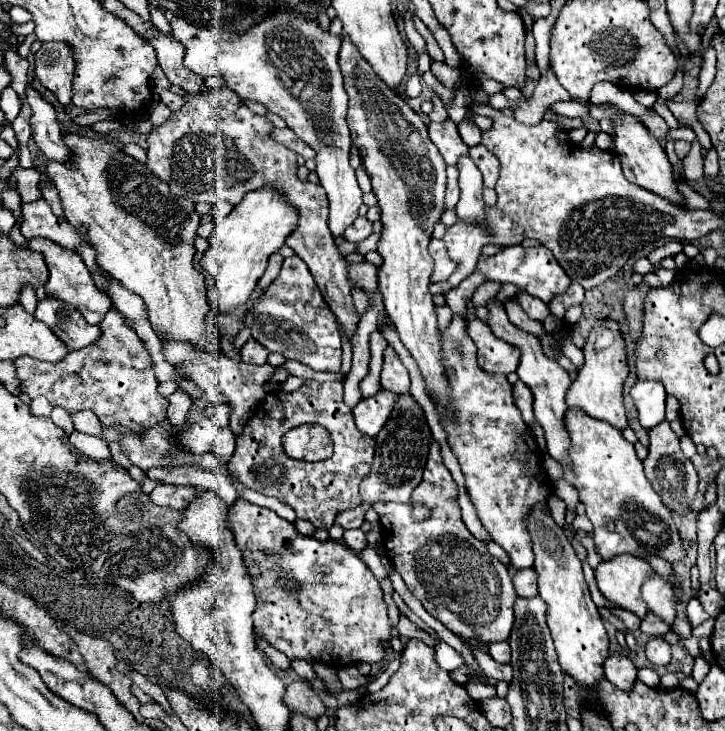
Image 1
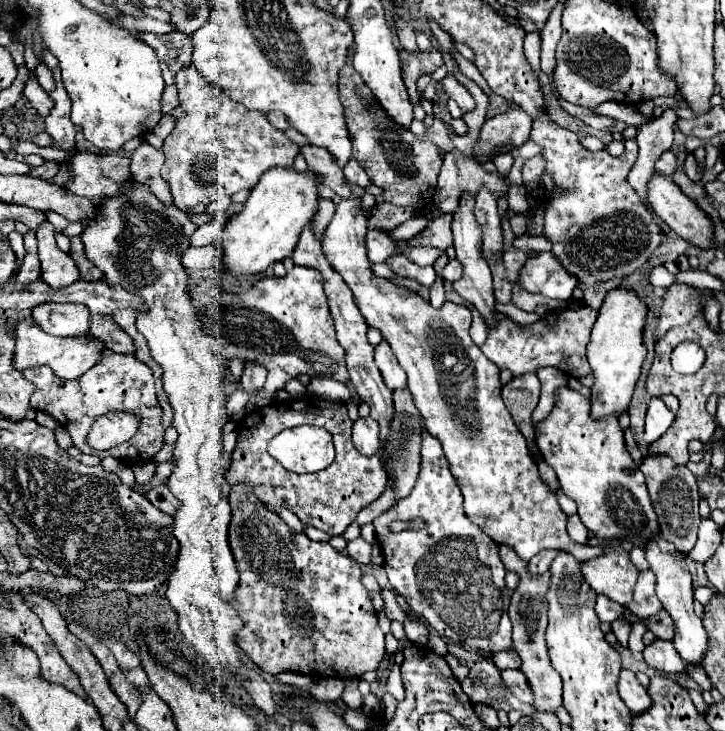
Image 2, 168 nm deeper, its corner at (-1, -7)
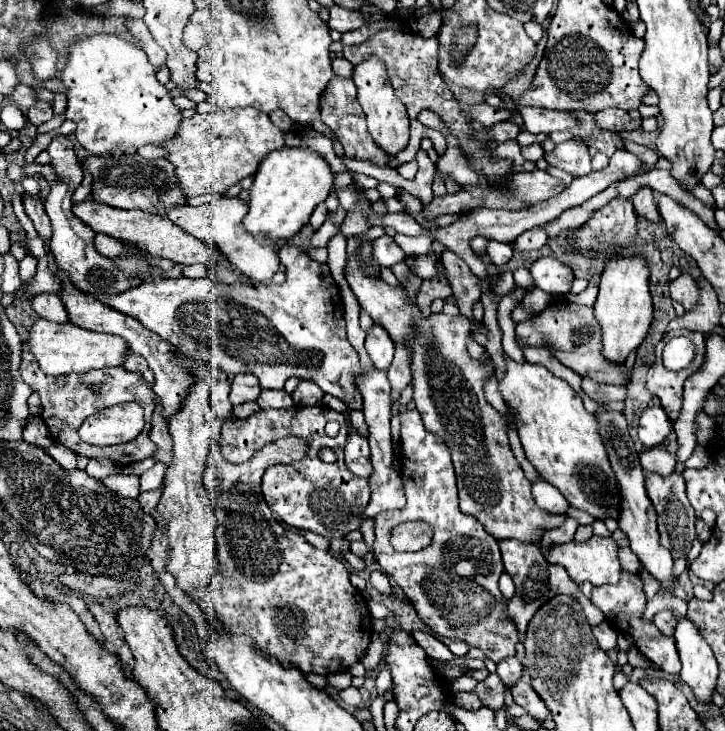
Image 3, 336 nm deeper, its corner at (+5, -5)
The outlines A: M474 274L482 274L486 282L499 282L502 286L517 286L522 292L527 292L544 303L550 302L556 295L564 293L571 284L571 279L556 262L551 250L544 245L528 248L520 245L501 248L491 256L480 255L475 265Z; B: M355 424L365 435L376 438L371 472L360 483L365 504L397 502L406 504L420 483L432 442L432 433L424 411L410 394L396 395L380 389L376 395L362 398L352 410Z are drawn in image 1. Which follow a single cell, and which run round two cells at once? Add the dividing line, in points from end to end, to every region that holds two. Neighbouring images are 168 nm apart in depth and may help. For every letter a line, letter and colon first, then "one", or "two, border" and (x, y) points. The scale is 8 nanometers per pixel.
A: one
B: two, border (398, 395), (398, 399), (389, 417), (376, 434), (376, 437)

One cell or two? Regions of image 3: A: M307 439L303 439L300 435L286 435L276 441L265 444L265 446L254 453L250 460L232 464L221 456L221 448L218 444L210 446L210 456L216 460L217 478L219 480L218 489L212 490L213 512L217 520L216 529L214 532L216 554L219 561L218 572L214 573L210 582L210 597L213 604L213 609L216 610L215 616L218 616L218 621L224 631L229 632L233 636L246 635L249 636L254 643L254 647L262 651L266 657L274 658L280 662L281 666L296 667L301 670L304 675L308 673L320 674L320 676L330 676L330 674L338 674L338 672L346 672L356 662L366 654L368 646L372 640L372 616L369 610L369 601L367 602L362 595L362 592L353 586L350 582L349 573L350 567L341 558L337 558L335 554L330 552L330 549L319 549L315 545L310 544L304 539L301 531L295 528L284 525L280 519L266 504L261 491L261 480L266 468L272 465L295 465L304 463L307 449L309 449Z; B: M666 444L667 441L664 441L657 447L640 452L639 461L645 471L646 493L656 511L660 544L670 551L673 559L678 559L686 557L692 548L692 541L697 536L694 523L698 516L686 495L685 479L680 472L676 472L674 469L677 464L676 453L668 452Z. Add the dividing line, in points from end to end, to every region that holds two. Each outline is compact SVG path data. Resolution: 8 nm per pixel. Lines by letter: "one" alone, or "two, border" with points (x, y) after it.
A: one
B: two, border (645, 471), (656, 471), (659, 474), (668, 474), (671, 471), (675, 471)

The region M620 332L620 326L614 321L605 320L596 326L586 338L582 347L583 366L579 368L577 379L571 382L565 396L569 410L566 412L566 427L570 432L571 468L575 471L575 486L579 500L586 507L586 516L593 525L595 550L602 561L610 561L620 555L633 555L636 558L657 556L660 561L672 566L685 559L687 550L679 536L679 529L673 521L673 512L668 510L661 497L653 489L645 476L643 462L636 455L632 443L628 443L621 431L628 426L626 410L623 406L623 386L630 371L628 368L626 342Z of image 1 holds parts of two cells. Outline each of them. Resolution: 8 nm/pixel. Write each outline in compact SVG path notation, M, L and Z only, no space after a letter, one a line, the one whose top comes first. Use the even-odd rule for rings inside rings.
M605 320L593 326L586 338L585 346L582 347L583 366L579 368L577 379L571 382L565 396L570 410L580 410L588 418L602 420L619 431L623 431L628 426L622 390L630 371L627 362L628 350L626 350L626 342L622 334L619 324L611 320Z
M580 410L566 412L566 427L570 432L571 468L575 471L575 486L579 500L586 507L586 516L593 525L593 541L595 550L602 561L610 561L620 555L633 555L636 558L657 556L660 561L669 562L672 566L685 559L687 550L679 536L679 529L673 521L673 512L668 510L661 497L653 489L645 476L643 462L636 455L632 443L628 443L621 431L602 420L588 418Z

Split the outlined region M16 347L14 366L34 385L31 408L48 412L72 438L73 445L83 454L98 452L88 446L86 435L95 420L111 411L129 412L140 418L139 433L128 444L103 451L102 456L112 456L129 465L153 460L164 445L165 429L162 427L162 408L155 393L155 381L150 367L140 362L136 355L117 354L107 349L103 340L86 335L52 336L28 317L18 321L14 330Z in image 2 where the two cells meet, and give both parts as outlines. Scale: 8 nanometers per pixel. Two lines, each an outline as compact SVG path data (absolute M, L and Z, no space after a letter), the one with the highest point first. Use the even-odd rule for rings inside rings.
M31 316L18 321L12 333L16 342L13 361L18 370L23 371L35 366L50 366L58 378L68 381L75 380L95 367L107 351L103 340L91 336L90 333L76 335L76 337L52 336L42 330Z
M107 349L95 367L72 381L58 378L52 368L45 365L28 367L23 370L23 376L35 387L31 397L31 408L53 416L56 422L66 429L75 448L83 454L98 454L88 446L86 435L99 416L111 411L139 415L139 433L132 437L128 444L103 451L103 457L112 456L117 461L137 465L153 460L162 449L165 429L161 423L162 408L156 398L153 372L150 367L140 362L136 355L117 354Z

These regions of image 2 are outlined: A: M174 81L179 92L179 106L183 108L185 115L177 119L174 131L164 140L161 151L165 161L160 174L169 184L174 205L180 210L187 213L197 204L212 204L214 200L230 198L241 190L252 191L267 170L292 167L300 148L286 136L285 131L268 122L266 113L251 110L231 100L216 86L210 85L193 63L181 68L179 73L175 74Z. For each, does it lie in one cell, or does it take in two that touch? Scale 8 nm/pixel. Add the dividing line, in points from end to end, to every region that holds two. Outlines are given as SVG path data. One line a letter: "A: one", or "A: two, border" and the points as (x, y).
A: one

